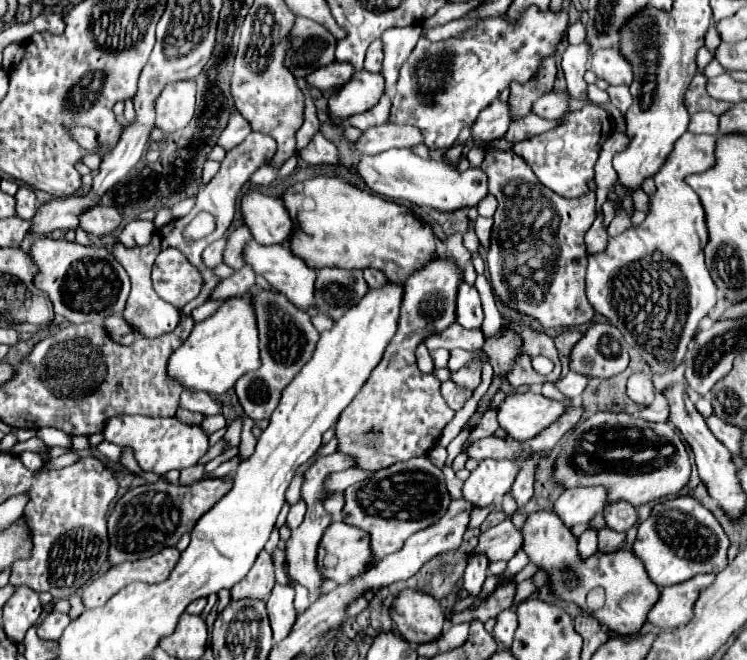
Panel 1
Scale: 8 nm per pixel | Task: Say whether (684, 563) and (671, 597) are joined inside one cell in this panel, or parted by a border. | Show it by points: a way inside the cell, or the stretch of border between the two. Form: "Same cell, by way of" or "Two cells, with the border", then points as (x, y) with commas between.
Two cells, with the border (661, 589), (670, 586), (675, 586), (676, 584), (681, 584), (682, 582), (685, 582), (690, 578), (695, 578), (700, 574), (715, 575)

